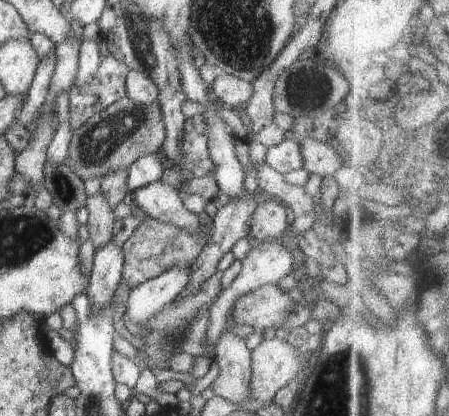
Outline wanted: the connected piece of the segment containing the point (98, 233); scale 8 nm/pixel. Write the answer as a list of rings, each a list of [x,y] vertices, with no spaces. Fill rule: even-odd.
[[[94,194],[88,196],[86,202],[89,212],[87,228],[89,238],[93,242],[94,250],[100,250],[102,246],[106,246],[111,240],[114,232],[114,211],[110,208],[108,200],[104,194]]]

